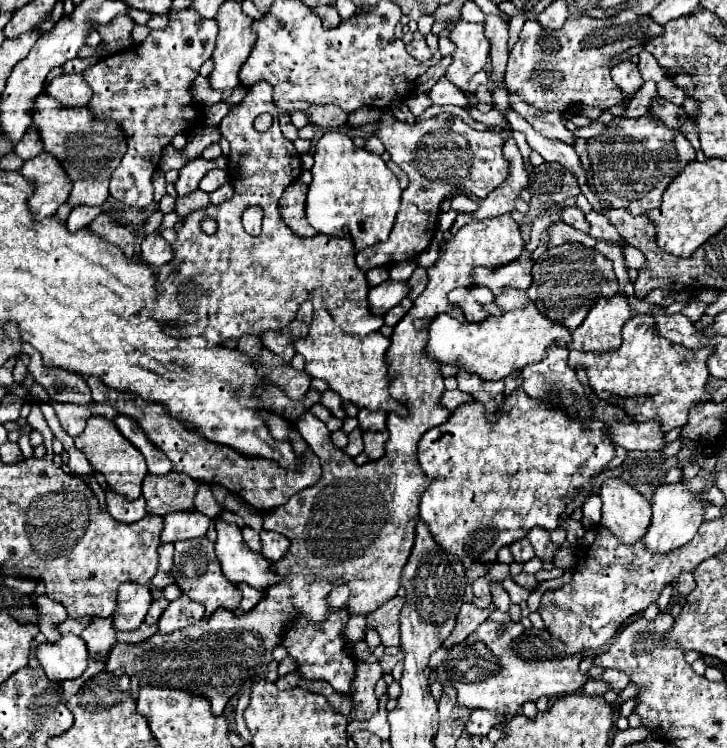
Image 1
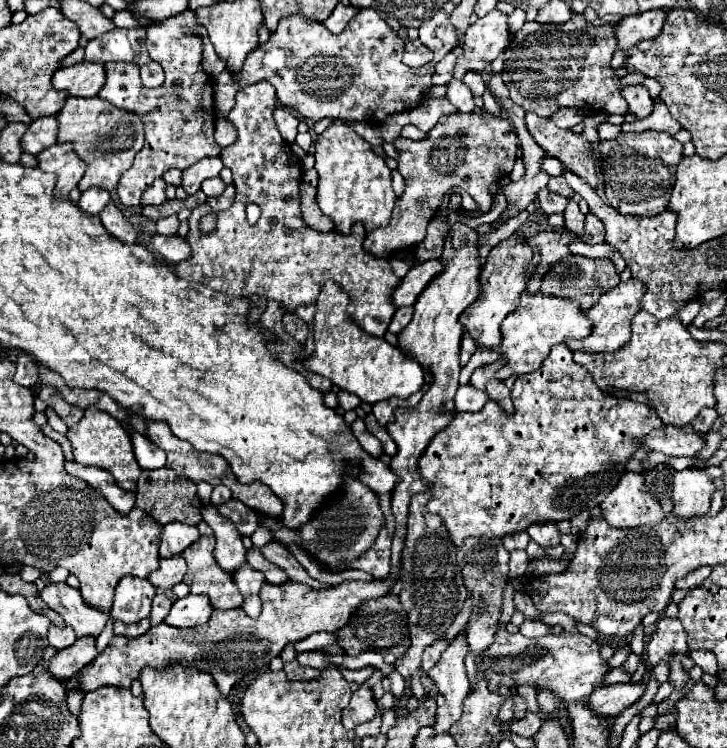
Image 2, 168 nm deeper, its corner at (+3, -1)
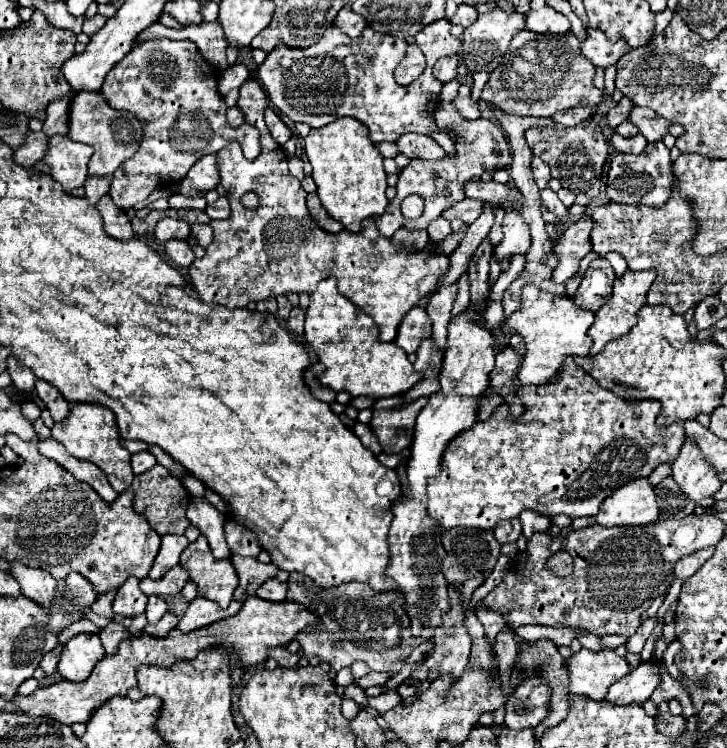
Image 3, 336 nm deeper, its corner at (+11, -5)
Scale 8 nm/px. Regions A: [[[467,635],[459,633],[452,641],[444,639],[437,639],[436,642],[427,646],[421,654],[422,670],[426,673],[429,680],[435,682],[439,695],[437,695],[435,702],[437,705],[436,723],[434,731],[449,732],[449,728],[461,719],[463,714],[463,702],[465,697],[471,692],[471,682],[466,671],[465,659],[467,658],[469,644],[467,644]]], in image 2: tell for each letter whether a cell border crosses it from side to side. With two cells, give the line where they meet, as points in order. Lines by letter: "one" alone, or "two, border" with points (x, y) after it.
A: two, border (450, 641), (440, 653), (437, 662), (425, 672)

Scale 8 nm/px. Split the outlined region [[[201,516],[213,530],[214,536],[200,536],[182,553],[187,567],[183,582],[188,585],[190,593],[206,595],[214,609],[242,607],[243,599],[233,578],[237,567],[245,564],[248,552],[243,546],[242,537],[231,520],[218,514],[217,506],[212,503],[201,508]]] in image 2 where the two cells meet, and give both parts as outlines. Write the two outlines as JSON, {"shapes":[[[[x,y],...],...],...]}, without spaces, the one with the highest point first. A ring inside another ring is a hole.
{"shapes":[[[[209,503],[201,508],[202,520],[211,527],[216,545],[214,556],[217,564],[225,571],[234,573],[237,567],[245,564],[246,553],[242,537],[230,519],[218,514],[217,506]]],[[[200,536],[188,549],[185,549],[182,557],[185,559],[187,570],[183,582],[188,585],[190,593],[206,595],[214,609],[226,610],[242,607],[243,599],[238,587],[235,586],[233,573],[225,571],[217,564],[214,556],[215,545],[214,536]]]]}

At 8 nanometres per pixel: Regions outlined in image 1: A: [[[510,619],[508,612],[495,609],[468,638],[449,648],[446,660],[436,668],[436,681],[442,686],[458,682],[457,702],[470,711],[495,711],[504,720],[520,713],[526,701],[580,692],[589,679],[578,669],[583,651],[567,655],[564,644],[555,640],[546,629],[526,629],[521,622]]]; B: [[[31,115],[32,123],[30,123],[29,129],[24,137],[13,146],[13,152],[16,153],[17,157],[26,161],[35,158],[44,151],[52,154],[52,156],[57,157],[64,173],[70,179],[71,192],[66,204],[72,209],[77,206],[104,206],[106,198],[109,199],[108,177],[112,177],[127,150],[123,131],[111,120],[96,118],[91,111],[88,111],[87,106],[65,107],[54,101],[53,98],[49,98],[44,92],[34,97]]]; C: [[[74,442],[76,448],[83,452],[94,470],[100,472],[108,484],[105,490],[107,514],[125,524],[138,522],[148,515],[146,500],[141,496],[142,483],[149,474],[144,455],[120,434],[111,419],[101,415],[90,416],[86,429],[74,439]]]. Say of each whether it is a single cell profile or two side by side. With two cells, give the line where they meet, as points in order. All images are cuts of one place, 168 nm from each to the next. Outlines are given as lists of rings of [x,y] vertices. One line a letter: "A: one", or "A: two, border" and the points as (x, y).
A: one
B: two, border (29, 129), (33, 128), (35, 130), (44, 150)
C: two, border (107, 488), (121, 495), (126, 500), (133, 500), (140, 496)

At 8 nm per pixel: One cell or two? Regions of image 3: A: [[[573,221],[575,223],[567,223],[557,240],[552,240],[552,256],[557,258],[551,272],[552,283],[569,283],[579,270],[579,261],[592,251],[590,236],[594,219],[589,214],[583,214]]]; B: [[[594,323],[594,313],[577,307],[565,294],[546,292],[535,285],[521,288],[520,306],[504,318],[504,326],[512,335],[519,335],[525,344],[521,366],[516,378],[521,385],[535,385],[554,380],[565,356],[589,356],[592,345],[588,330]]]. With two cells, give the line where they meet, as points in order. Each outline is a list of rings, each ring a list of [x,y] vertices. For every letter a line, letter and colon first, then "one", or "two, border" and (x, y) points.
A: one
B: one

